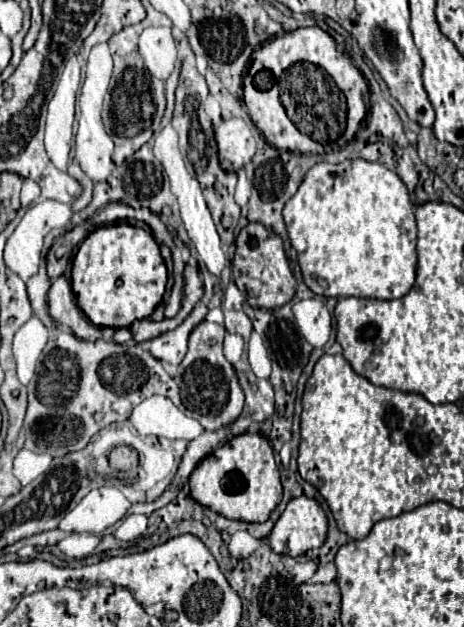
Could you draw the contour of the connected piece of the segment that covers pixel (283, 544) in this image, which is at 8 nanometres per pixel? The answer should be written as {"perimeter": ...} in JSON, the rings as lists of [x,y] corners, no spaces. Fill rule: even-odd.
{"perimeter":[[[306,495],[290,499],[284,513],[268,535],[268,545],[274,553],[298,557],[308,549],[320,547],[326,539],[328,519],[322,507]]]}

